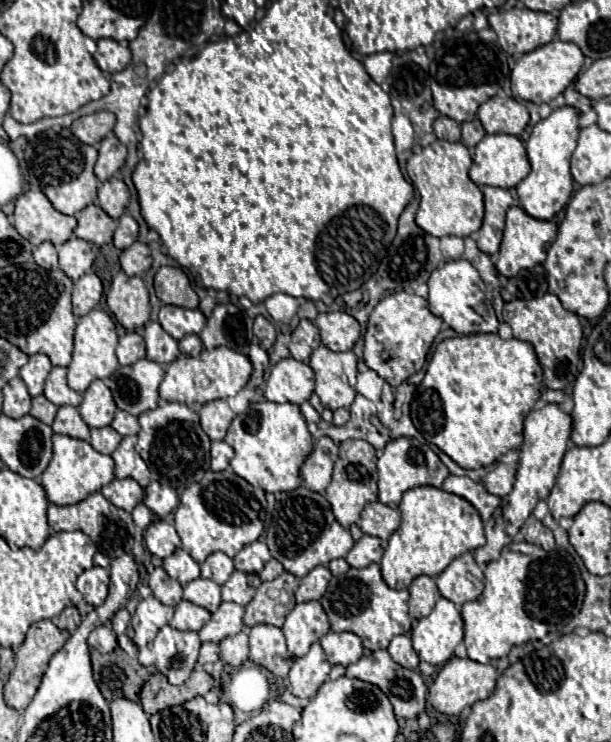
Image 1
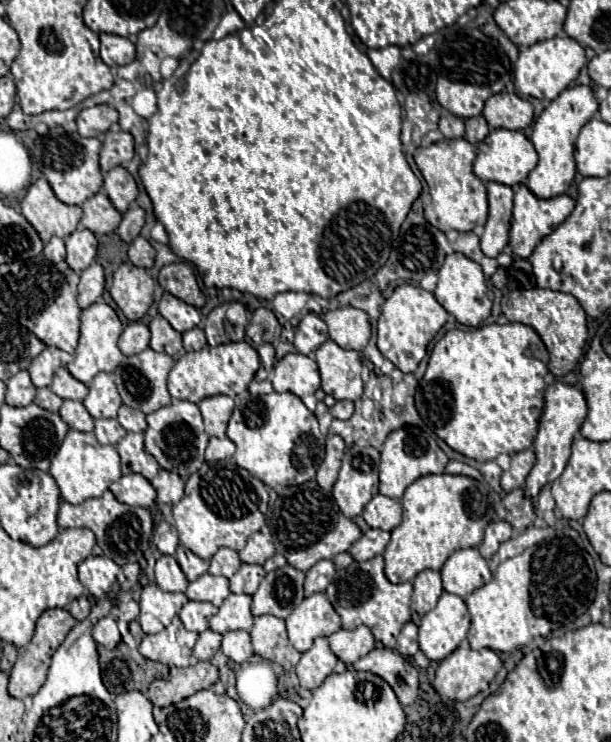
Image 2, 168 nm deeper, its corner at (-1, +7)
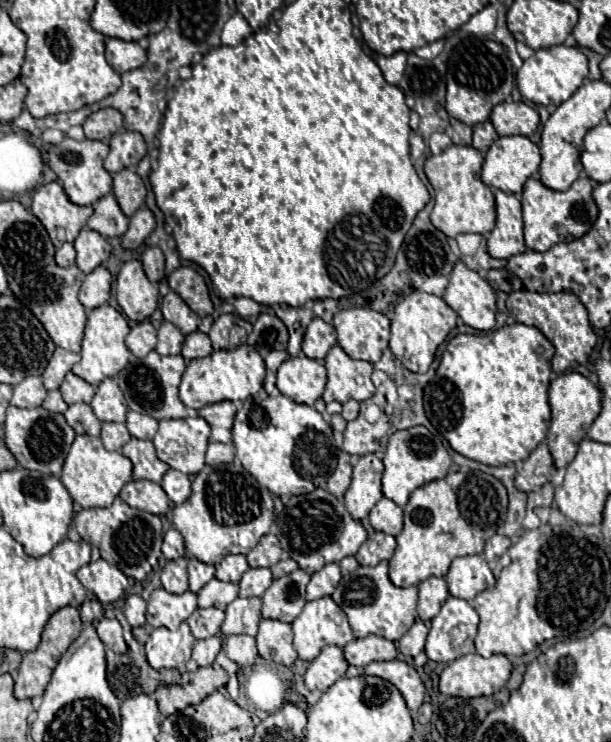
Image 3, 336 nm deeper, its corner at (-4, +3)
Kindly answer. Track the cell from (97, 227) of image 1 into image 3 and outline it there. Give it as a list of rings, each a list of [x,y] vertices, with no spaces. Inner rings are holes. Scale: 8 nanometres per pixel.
[[[108,193],[94,205],[94,213],[88,219],[88,227],[104,237],[120,237],[126,233],[128,221],[130,219],[118,207],[116,197]]]

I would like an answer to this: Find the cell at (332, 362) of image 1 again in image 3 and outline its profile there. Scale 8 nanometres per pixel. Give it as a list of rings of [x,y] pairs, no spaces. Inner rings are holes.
[[[334,345],[326,355],[326,371],[327,384],[322,396],[326,403],[346,403],[350,399],[366,401],[376,391],[370,379],[372,363],[348,357],[340,345]]]

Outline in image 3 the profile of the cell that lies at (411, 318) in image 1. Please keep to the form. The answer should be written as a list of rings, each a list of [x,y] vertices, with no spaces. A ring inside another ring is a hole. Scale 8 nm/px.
[[[412,291],[394,309],[392,337],[390,337],[390,349],[394,357],[400,359],[406,369],[414,373],[426,373],[434,361],[436,349],[448,337],[448,333],[456,327],[456,319],[458,319],[456,311],[448,307],[442,297],[436,297],[424,291]]]

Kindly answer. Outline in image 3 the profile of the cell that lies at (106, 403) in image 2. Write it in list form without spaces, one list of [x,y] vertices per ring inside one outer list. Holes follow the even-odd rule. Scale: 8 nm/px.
[[[104,379],[98,385],[96,395],[90,405],[100,421],[116,421],[116,423],[126,421],[128,405],[126,405],[124,393],[120,391],[120,387],[114,379]]]

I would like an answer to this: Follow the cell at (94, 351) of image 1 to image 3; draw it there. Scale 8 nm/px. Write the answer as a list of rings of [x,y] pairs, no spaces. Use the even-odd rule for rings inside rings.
[[[100,305],[96,309],[92,309],[88,313],[88,321],[86,321],[86,331],[84,331],[84,341],[82,341],[82,359],[80,363],[76,363],[72,367],[72,371],[82,377],[84,381],[88,381],[92,387],[98,387],[98,383],[106,377],[114,377],[120,373],[120,369],[128,363],[130,359],[130,351],[124,345],[124,339],[128,335],[128,323],[122,317],[122,313],[118,313],[114,307],[110,305]]]

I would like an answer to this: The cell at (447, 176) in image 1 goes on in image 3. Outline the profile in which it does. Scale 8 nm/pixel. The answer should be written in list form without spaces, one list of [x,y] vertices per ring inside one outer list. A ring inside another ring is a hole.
[[[450,145],[440,155],[430,155],[424,163],[424,171],[428,181],[434,187],[436,205],[432,209],[432,225],[440,229],[448,237],[456,237],[460,233],[480,233],[486,235],[494,229],[496,223],[496,203],[492,189],[480,181],[480,169],[484,163],[484,155],[474,147]]]

